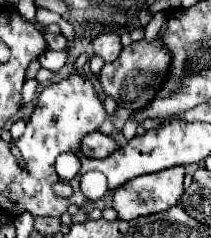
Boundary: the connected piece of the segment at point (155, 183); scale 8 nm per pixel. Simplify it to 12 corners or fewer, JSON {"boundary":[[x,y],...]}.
{"boundary":[[185,168],[129,180],[113,190],[119,220],[175,206]]}

